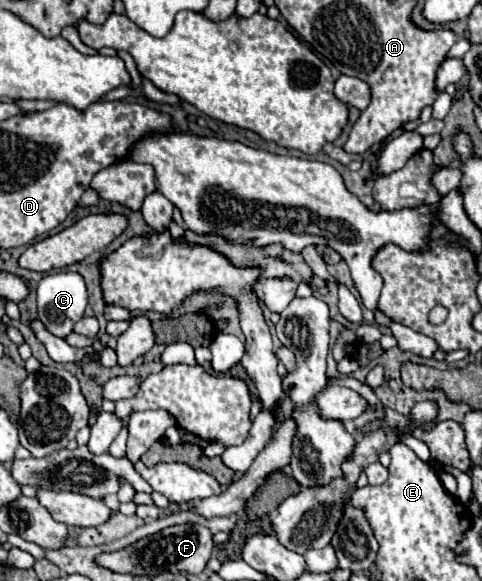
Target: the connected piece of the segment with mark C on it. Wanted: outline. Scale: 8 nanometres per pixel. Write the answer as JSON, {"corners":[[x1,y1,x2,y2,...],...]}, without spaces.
{"corners":[[51,273,37,285,39,321,45,329,65,339,87,307,87,289,79,273]]}

